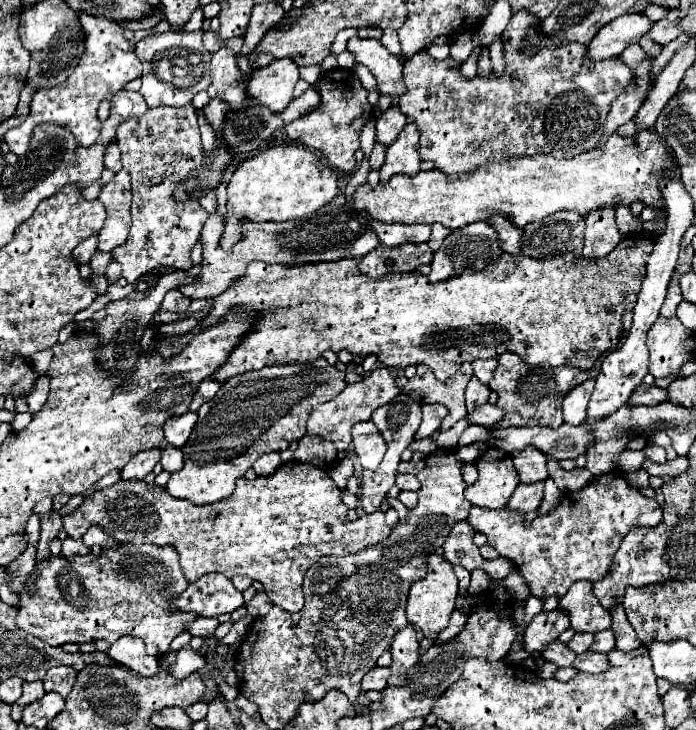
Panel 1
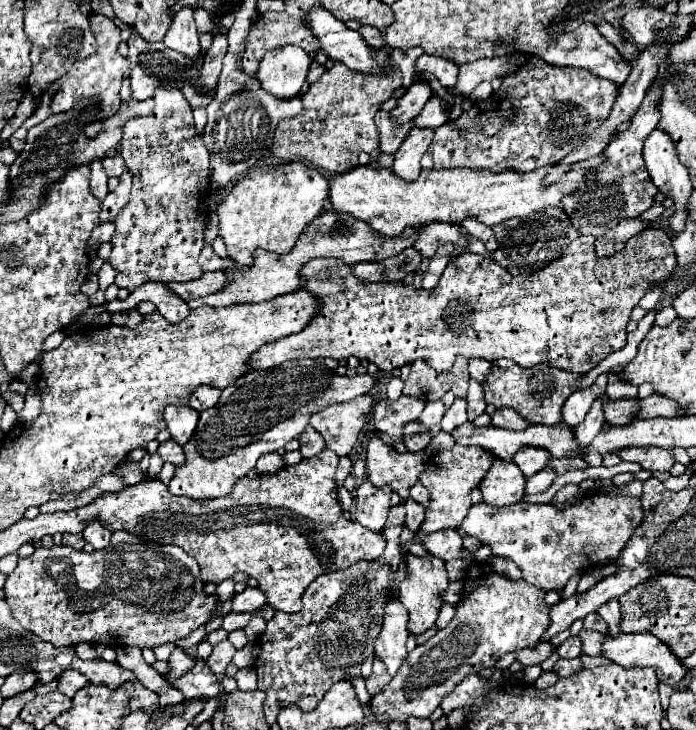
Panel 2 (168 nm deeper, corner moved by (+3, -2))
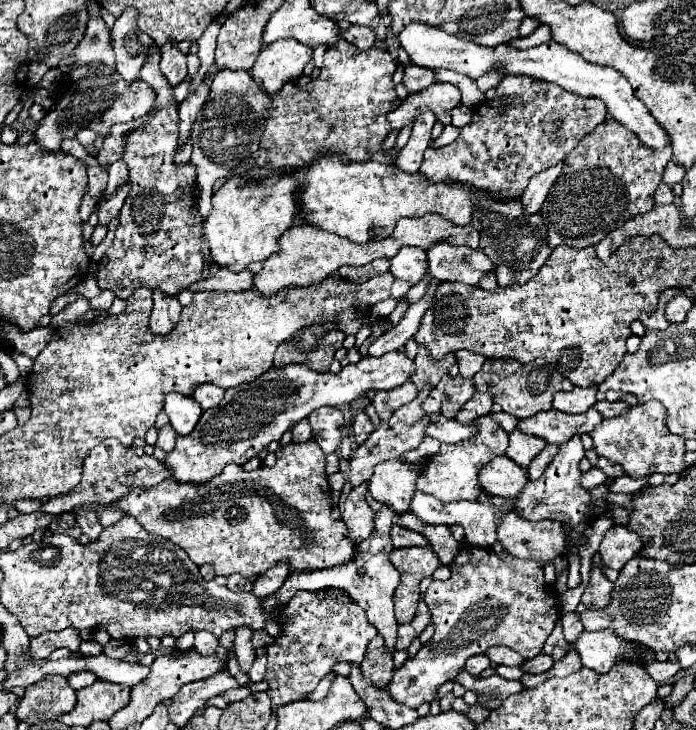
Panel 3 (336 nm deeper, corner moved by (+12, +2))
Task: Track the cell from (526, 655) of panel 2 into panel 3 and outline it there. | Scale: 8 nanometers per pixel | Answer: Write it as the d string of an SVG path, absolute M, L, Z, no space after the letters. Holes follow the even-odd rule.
M490 647L484 653L492 665L520 665L524 659L518 653L512 653L512 649L504 649L504 647Z

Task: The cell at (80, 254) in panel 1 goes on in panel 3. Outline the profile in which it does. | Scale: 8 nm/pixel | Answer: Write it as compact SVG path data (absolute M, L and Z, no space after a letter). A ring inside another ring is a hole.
M126 181L124 185L120 185L120 189L112 197L106 197L100 201L98 205L98 223L100 225L108 225L120 213L122 203L128 197L128 193L130 193L130 183Z

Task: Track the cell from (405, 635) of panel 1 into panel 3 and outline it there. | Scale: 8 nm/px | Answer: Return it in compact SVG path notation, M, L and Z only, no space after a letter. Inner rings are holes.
M382 507L376 515L374 515L374 531L368 539L364 539L356 551L352 561L344 563L344 565L336 565L332 569L304 569L304 571L294 571L292 577L288 577L288 581L268 597L268 601L264 601L264 609L272 609L278 603L288 603L296 591L320 591L320 589L344 589L352 601L356 601L362 609L366 609L368 621L378 629L380 635L384 635L384 641L388 645L390 651L394 651L396 645L396 631L398 631L398 623L394 619L394 605L392 605L392 597L394 597L394 589L400 581L400 573L396 571L396 567L388 561L390 551L392 551L392 539L388 537L390 527L394 525L396 515L392 515L392 511L388 507Z

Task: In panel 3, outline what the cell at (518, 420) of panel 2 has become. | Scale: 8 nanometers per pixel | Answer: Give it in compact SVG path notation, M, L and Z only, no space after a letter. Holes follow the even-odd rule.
M550 409L550 411L538 413L536 417L522 419L518 423L518 429L524 433L542 437L548 443L560 445L570 441L574 435L590 433L600 421L602 417L596 409L588 409L588 413L580 413L580 415L568 415L568 413Z

